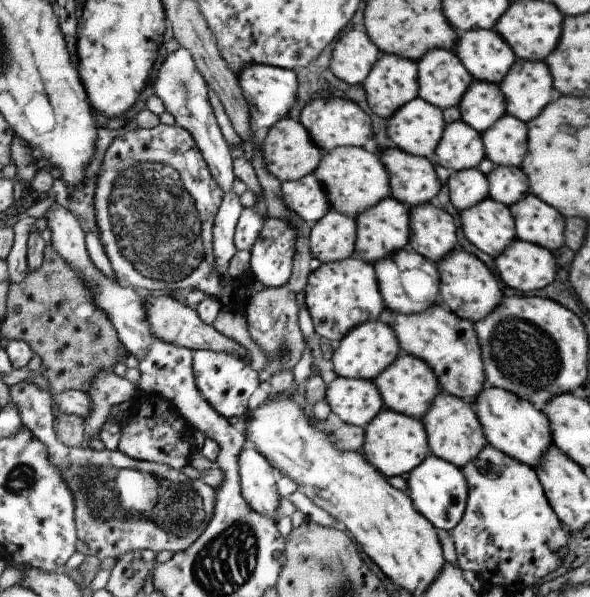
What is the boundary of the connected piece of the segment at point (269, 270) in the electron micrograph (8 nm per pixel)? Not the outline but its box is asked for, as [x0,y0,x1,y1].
[251,217,297,287]

